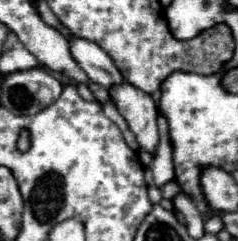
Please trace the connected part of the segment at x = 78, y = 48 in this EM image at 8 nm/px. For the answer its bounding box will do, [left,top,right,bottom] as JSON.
[71,38,123,88]

